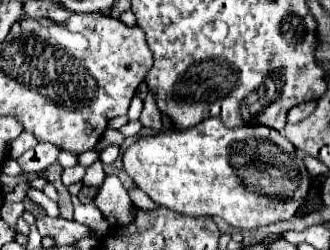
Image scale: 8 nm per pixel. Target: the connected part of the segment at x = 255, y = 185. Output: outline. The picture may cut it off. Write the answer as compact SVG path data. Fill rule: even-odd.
M219 117L203 119L185 131L161 131L151 137L141 137L123 153L123 169L159 207L191 217L221 217L237 229L257 229L277 221L289 221L305 203L311 187L311 175L295 145L285 135L265 125L229 129Z

